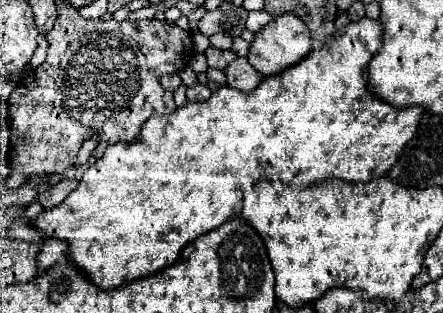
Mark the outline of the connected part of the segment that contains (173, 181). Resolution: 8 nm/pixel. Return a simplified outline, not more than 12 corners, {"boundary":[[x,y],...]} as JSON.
{"boundary":[[380,21],[150,117],[28,223],[110,291],[290,173],[366,183],[424,111]]}

